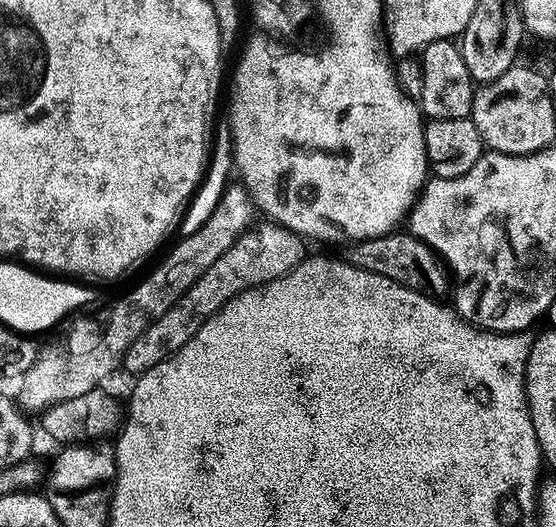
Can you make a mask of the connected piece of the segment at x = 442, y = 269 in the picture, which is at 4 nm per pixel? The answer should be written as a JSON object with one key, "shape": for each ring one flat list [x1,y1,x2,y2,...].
{"shape":[[423,191,412,195,412,200,408,200,408,215,406,223,404,220,396,220,390,226,387,236,375,236,372,240,362,240,355,245,356,248,350,256,351,263,357,268,365,268,371,272,377,272,383,276,388,276,401,284,404,288,414,290,421,298,427,298,437,302,451,297,458,290,458,274,456,264,451,264,443,255,443,249,437,244,433,244,428,237,420,238,412,231,415,229,416,212,419,211]]}

